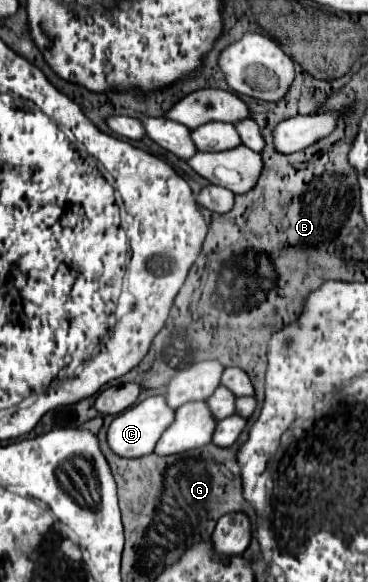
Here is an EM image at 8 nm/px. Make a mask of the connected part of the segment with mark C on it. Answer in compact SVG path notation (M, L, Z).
M161 395L147 397L145 401L131 405L129 409L125 409L123 413L119 413L113 419L113 423L107 429L107 443L115 455L125 457L125 459L149 455L149 453L153 453L155 443L159 441L161 433L171 425L173 415L175 415L175 411L171 407L167 407L165 397L161 397Z

